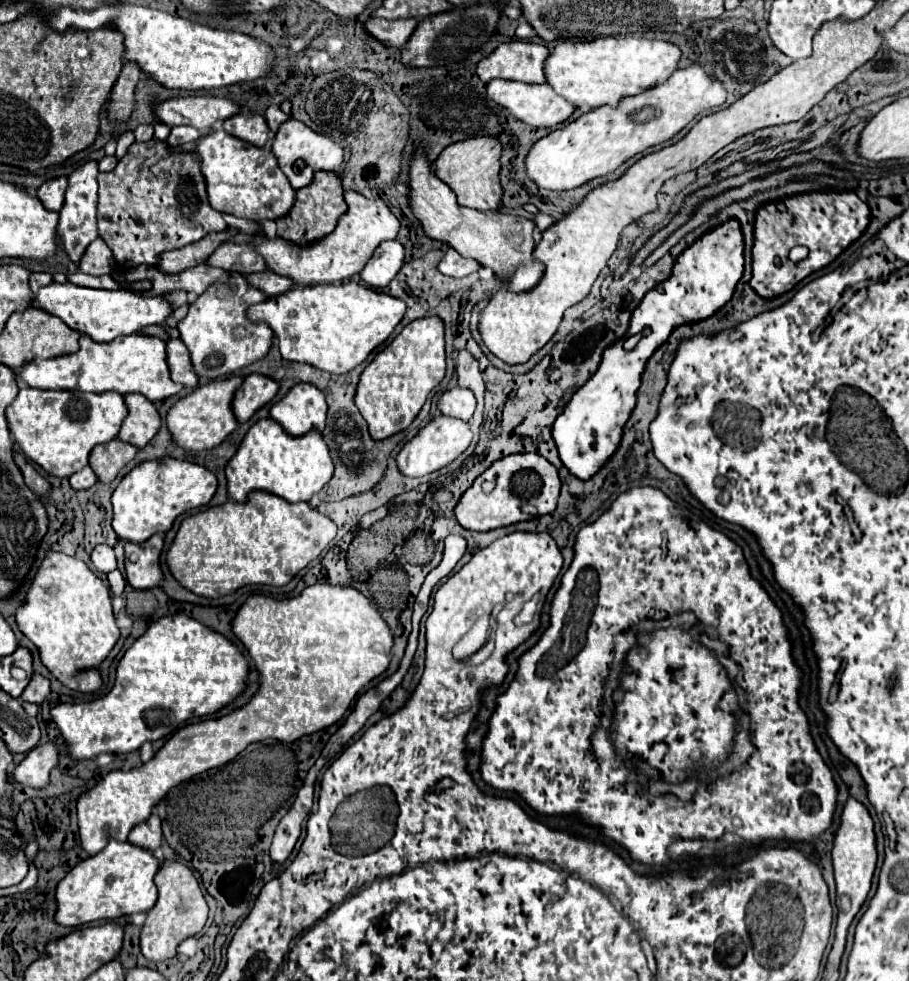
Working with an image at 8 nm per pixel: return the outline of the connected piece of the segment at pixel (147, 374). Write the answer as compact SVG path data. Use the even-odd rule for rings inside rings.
M139 333L113 339L111 343L95 343L87 335L81 335L81 349L77 353L45 361L35 359L25 365L21 377L29 383L29 387L37 389L75 389L89 393L117 391L121 395L141 393L153 403L173 397L183 389L169 377L165 341Z

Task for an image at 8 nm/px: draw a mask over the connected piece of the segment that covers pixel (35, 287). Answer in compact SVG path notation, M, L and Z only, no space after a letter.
M31 273L31 283L29 283L29 287L31 287L31 291L33 293L37 293L39 291L39 287L43 287L43 285L49 285L53 279L51 279L51 275L49 273Z

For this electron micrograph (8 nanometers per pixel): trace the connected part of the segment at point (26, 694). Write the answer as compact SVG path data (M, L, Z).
M35 673L33 679L31 679L31 683L27 685L27 689L23 691L21 701L41 705L47 695L49 695L49 681L47 681L43 675L37 675L37 673Z

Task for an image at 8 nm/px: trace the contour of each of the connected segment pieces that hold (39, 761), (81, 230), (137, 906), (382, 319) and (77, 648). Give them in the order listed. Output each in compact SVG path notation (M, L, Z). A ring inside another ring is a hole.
M55 743L37 745L33 751L25 755L25 759L15 767L13 779L19 785L27 787L47 787L49 785L49 773L59 763L59 749Z
M89 161L83 167L75 169L69 177L67 189L65 189L65 203L59 211L59 239L61 247L67 253L67 257L73 263L79 263L81 255L85 253L87 245L97 237L97 223L95 223L95 213L97 213L97 163Z
M109 839L101 853L87 857L59 881L55 921L63 927L79 927L99 919L119 919L123 915L149 911L157 899L157 887L153 883L157 871L159 863L151 851Z
M347 281L345 285L293 287L283 295L253 305L249 319L263 321L275 331L283 359L343 375L361 365L375 347L387 341L405 311L403 299Z
M49 551L33 579L25 605L17 611L19 631L39 649L41 663L65 687L93 693L103 679L97 671L119 639L111 609L111 593L105 583L79 559Z

